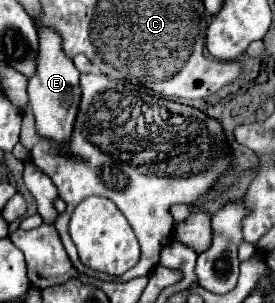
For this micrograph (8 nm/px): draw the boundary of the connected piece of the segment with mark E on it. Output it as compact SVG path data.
M33 18L39 30L39 56L35 74L29 78L29 106L35 114L37 132L45 138L65 142L71 136L73 120L79 102L79 70L61 48L61 36L53 28L41 28L39 18Z

